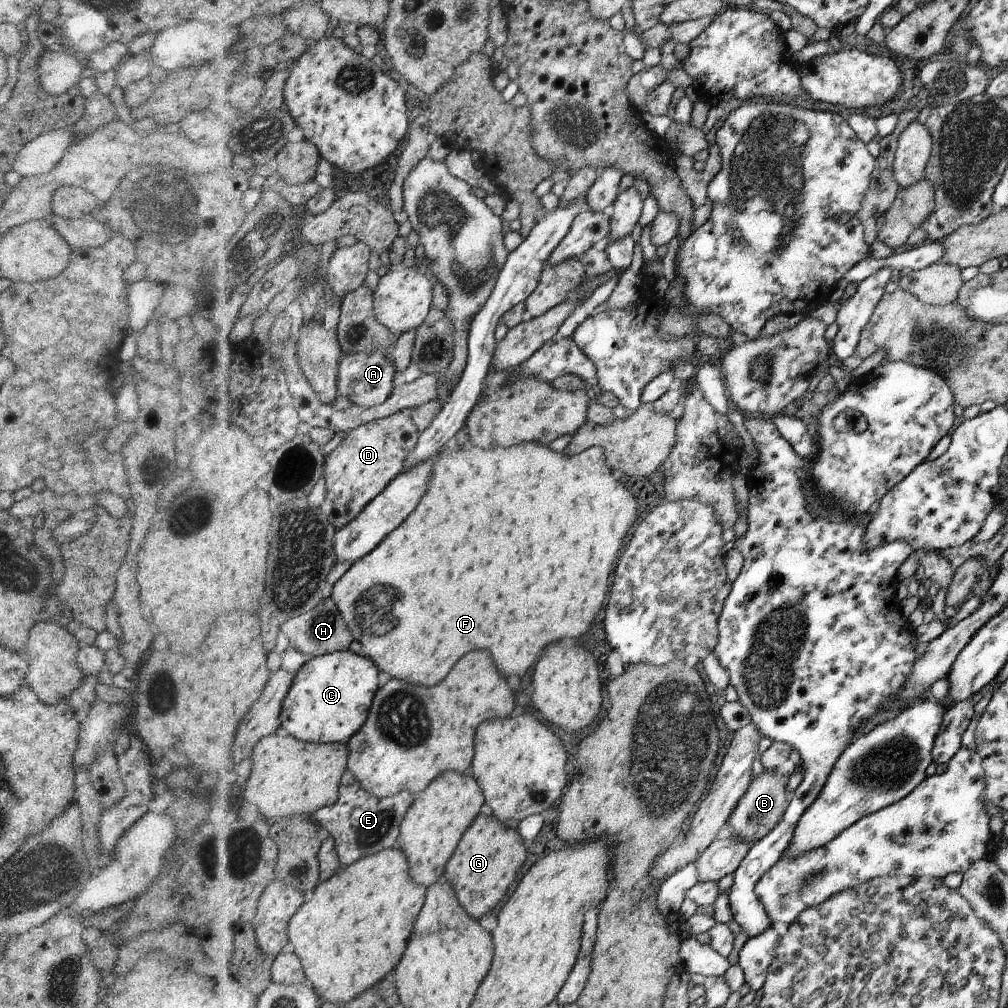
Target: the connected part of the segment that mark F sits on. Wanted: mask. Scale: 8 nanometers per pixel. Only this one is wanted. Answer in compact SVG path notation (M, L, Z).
M471 440L464 446L453 443L442 453L429 487L420 508L408 518L408 522L388 535L376 550L353 563L353 567L334 586L332 598L337 601L356 639L363 645L362 653L372 657L381 670L408 684L438 686L468 652L480 648L494 652L494 664L498 664L498 672L502 672L502 676L522 678L538 658L538 652L542 652L550 642L578 638L590 630L594 618L602 610L600 606L604 604L608 592L608 578L614 570L620 548L624 546L634 522L640 518L634 496L622 486L622 482L612 478L603 448L590 447L576 456L567 457L564 452L553 452L548 445L537 442L487 449L476 446Z

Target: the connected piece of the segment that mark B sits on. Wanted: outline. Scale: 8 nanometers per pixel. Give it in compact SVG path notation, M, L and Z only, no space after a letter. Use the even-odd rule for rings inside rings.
M764 769L762 774L752 778L746 792L740 797L736 806L731 810L728 824L732 828L732 836L755 845L761 838L770 834L784 818L789 807L791 795L786 789L788 778L776 769Z

